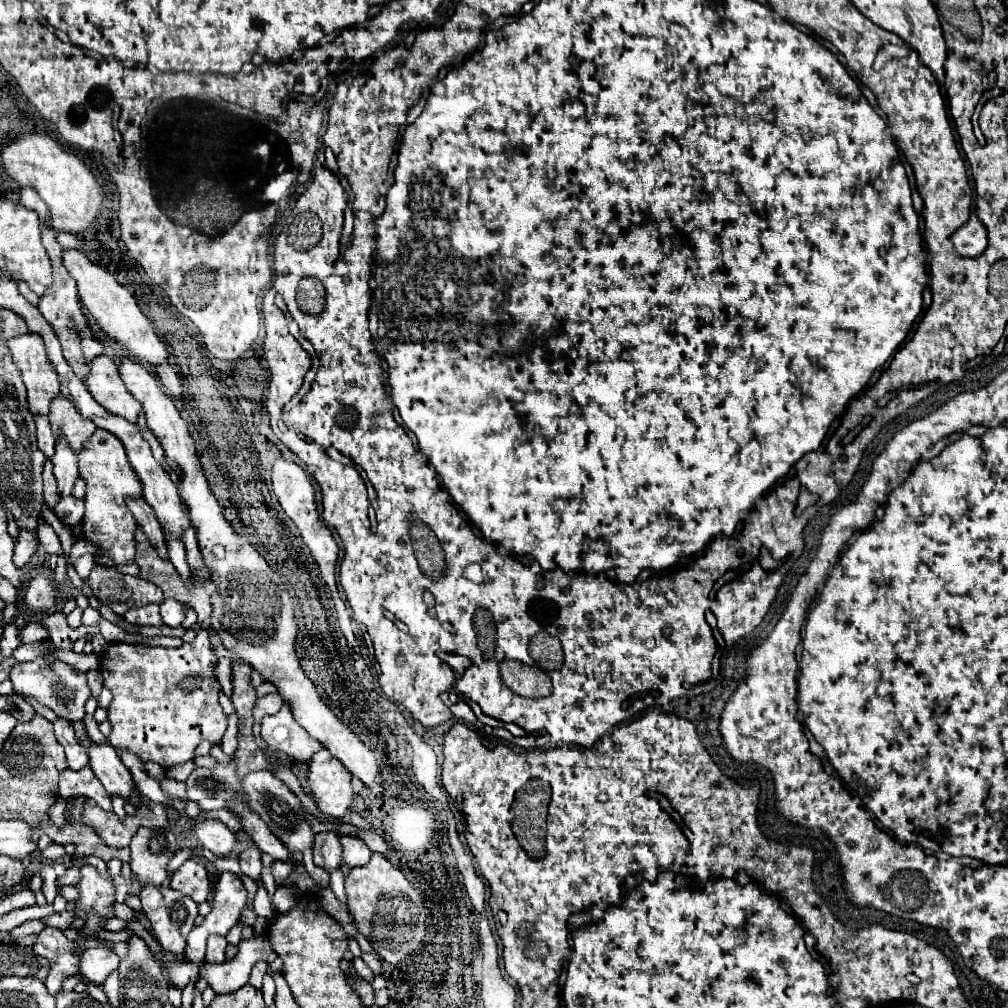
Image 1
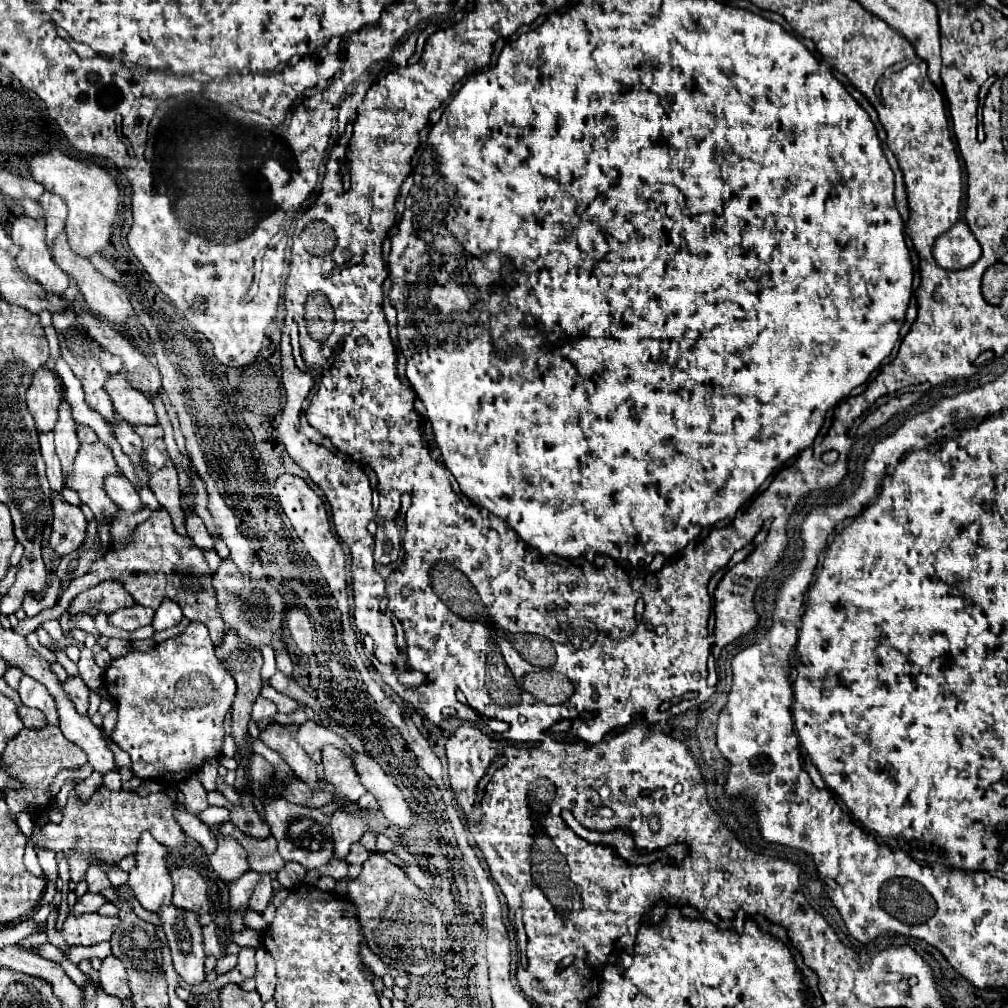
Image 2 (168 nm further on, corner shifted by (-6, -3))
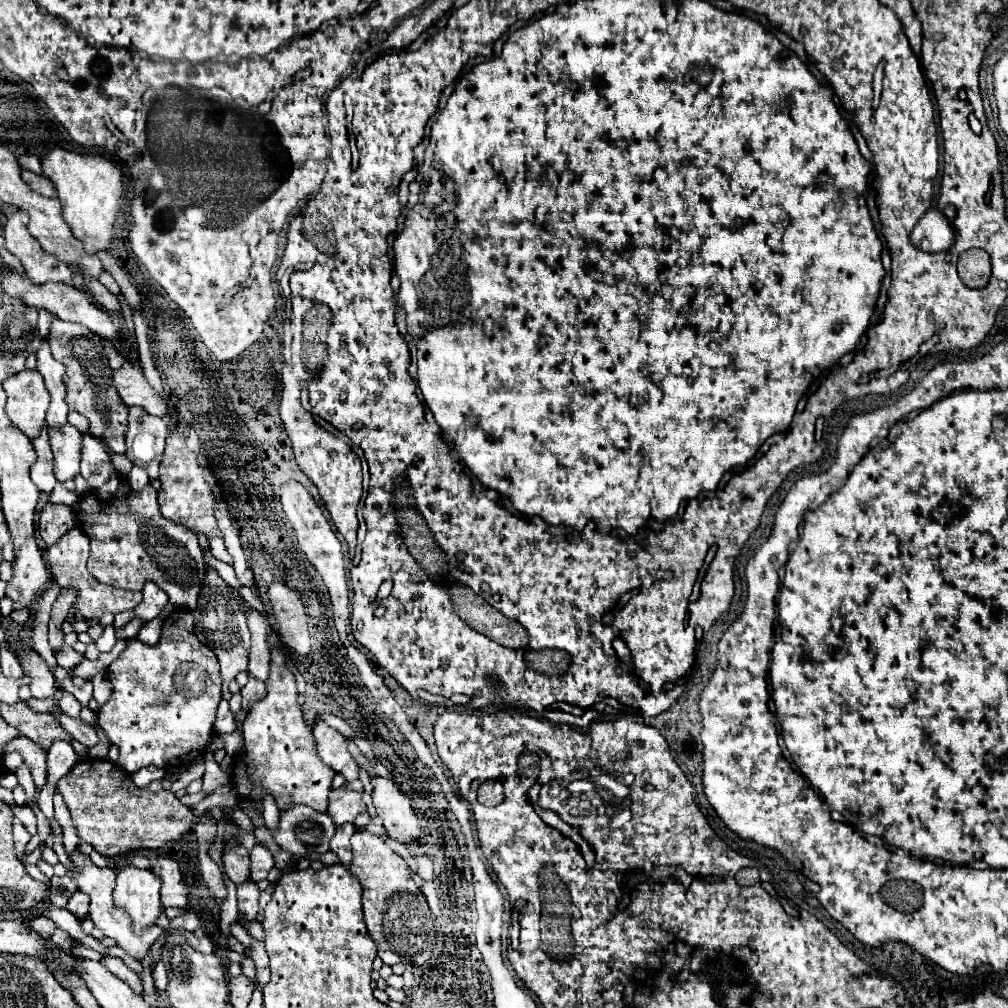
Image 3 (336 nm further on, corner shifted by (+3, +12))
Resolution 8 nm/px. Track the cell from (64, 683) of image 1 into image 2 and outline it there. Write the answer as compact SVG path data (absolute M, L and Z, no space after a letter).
M68 677L68 681L64 681L62 687L68 691L76 711L80 715L86 715L86 711L88 711L88 687L82 681L82 677Z

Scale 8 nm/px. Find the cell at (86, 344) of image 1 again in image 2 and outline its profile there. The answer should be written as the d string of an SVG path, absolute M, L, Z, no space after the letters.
M102 351L102 369L108 371L110 375L120 373L120 371L122 371L122 359L110 355L108 351Z

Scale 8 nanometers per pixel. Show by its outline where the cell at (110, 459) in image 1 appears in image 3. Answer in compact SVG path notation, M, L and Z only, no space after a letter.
M65 424L63 428L49 428L49 438L55 456L55 478L59 482L73 480L79 474L83 434L71 424Z

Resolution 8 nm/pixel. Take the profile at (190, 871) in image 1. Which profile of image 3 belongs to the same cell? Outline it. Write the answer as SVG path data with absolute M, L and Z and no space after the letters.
M159 856L153 872L161 878L163 886L161 886L161 904L163 908L169 906L179 906L185 908L187 906L187 888L185 888L185 880L179 868L179 862L167 856Z

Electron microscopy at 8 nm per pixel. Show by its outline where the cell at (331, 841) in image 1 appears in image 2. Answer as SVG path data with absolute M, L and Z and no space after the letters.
M336 811L330 817L330 825L334 837L334 855L340 859L344 859L350 845L356 843L370 829L364 817L356 817L346 811Z

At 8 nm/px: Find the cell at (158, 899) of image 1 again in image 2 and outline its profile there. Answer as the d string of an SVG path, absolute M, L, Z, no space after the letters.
M162 907L158 917L164 921L162 929L168 937L168 945L172 951L174 971L188 985L204 983L204 947L202 947L202 927L198 925L198 915L190 911L182 911L178 907Z

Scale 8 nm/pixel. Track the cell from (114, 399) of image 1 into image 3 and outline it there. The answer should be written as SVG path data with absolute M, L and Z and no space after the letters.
M129 362L113 372L113 382L125 406L139 406L153 416L167 414L167 404L157 396L157 392L149 386L143 374L135 370Z

